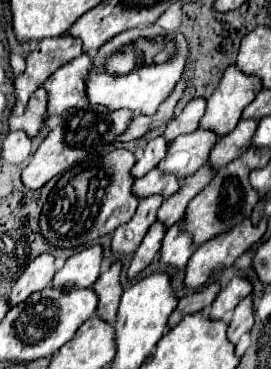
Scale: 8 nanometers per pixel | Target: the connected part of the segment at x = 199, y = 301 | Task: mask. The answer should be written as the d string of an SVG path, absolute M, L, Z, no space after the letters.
M213 281L213 283L205 285L205 287L201 287L201 291L195 291L195 293L191 293L191 295L185 295L185 297L179 301L177 309L171 313L171 317L169 317L169 327L175 327L175 325L177 325L185 315L189 315L189 313L197 313L197 311L201 311L201 309L209 309L211 303L213 303L213 299L217 297L219 289L221 289L221 285L219 285L217 281Z

